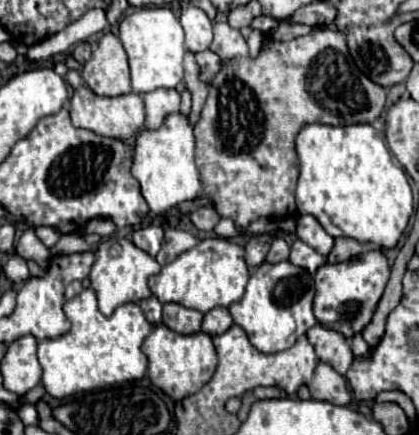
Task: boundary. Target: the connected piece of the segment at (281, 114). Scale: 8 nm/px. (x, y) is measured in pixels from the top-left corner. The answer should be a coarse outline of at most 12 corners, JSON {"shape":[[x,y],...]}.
{"shape":[[215,22],[193,128],[237,228],[295,214],[295,136],[373,124],[387,92],[339,30],[263,44]]}

